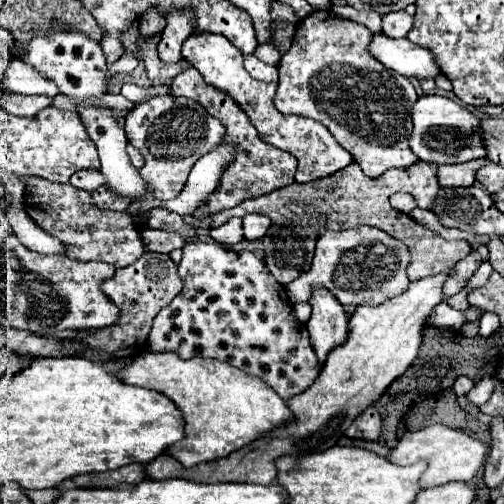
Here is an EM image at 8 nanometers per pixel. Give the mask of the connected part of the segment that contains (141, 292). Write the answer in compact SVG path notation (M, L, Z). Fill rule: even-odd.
M142 254L142 258L138 258L134 264L116 270L112 278L108 278L106 282L102 282L102 292L118 306L120 310L120 318L118 322L102 328L102 330L88 330L88 332L78 332L78 336L74 338L74 342L86 342L86 346L90 346L90 350L86 350L86 354L74 354L86 360L98 360L98 362L108 362L108 360L116 360L116 358L134 358L138 354L142 354L148 346L148 334L150 334L150 326L154 316L168 306L174 296L178 296L178 292L182 290L182 280L178 278L176 272L176 264L172 262L170 256L166 254Z

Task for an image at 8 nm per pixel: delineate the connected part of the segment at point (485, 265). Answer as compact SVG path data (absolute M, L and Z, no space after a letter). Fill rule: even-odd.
M484 260L484 262L480 264L480 268L474 272L474 276L472 276L472 280L468 282L468 286L470 286L470 288L482 286L482 284L488 280L490 272L492 272L492 266L490 266L490 262L488 262L488 260Z

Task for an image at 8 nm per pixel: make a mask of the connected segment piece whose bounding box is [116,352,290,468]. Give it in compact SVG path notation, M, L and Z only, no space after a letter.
M146 352L126 364L126 368L118 370L116 378L130 386L156 390L178 406L186 422L184 438L174 446L168 446L166 454L186 468L224 458L290 420L286 402L260 378L210 358L184 360L178 352Z

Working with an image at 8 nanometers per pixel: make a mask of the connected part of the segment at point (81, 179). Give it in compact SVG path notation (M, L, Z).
M80 170L74 174L74 178L70 178L70 184L86 192L94 192L98 186L106 184L106 178L102 178L100 170Z

